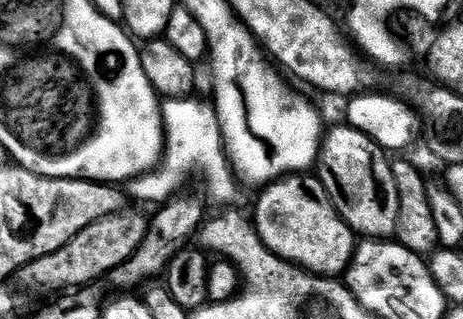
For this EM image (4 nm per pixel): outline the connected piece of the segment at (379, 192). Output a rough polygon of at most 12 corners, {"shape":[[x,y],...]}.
{"shape":[[352,126],[319,146],[317,179],[352,232],[395,235],[388,153]]}

